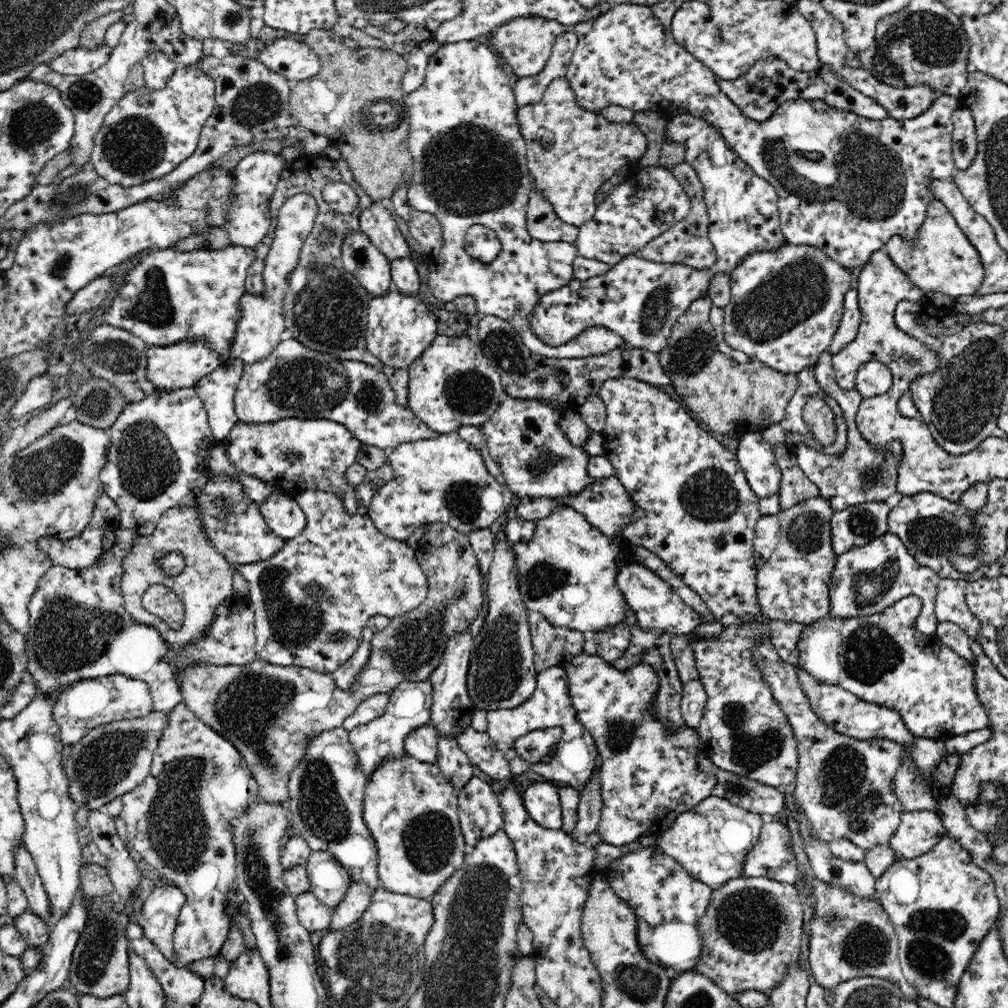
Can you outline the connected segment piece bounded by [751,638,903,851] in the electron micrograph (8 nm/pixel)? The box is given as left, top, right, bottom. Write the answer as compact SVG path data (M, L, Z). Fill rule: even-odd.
M770 638L758 642L752 650L764 682L787 716L798 741L798 774L794 796L803 810L815 840L848 840L864 850L889 843L896 833L903 813L893 779L902 765L903 748L888 739L858 740L844 736L820 721L810 707L810 699L798 680L797 667L784 662Z

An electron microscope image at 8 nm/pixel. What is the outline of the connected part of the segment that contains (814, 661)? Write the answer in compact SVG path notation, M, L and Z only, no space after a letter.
M905 596L882 612L870 616L830 618L829 615L806 625L798 642L798 666L814 679L839 686L869 703L895 710L906 728L915 736L940 739L960 736L975 730L990 729L988 711L976 696L973 665L959 654L948 654L941 646L936 654L930 646L930 638L915 629L916 617L922 610L922 600L917 596Z

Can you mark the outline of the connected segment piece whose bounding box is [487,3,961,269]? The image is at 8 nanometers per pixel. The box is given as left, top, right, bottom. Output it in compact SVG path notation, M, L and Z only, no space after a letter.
M619 4L606 13L598 15L596 18L590 18L587 21L579 22L575 25L564 25L556 22L555 20L548 20L543 16L528 16L528 18L514 18L514 20L508 20L506 24L500 24L494 32L487 38L487 42L491 42L498 52L506 58L506 62L512 67L513 73L518 77L536 76L547 65L547 60L550 58L552 47L556 42L556 39L560 34L572 33L578 37L578 44L576 44L576 50L572 53L572 62L568 65L567 80L570 82L572 91L576 95L576 102L580 104L580 107L592 111L594 113L602 112L604 107L608 105L618 105L632 111L656 111L660 115L667 115L668 112L675 111L675 108L680 109L680 114L686 114L700 117L708 121L712 127L720 131L720 134L724 137L727 146L742 159L752 170L767 180L774 188L777 194L777 205L779 210L779 221L781 231L784 233L786 240L793 245L812 245L812 247L820 248L824 250L824 253L831 259L836 260L840 265L851 269L854 266L862 266L866 264L872 253L885 246L885 244L893 236L902 237L904 239L910 239L913 241L918 234L919 228L923 225L925 212L928 203L934 199L931 194L931 188L927 186L930 179L948 179L953 180L953 174L956 172L955 162L953 159L953 126L951 116L952 113L961 104L959 97L953 95L940 96L936 102L931 104L920 116L916 116L913 119L896 120L895 118L888 117L884 120L872 120L858 116L855 112L844 112L838 110L832 105L824 103L822 100L793 100L786 101L781 104L772 113L772 116L768 117L768 120L760 121L752 120L743 115L743 112L734 104L728 96L726 96L718 85L718 79L715 74L704 63L690 54L683 46L680 46L673 37L671 29L662 25L662 23L656 18L656 15L652 12L651 7L635 5L635 4Z

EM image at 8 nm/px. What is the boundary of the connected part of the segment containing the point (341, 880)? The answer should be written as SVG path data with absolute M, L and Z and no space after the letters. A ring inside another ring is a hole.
M312 851L305 864L310 891L331 910L334 910L352 882L349 872L326 851Z

